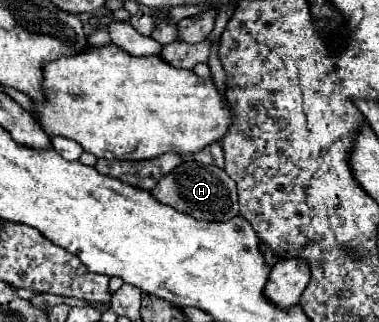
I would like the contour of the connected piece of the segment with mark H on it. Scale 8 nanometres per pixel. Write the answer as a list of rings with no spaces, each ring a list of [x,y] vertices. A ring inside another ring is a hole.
[[[187,160],[181,166],[177,166],[171,174],[163,176],[159,184],[151,190],[151,194],[167,206],[173,206],[179,212],[191,214],[199,220],[217,220],[225,222],[237,216],[239,204],[237,204],[237,188],[235,182],[227,176],[225,170],[217,166],[207,166],[197,160]]]

